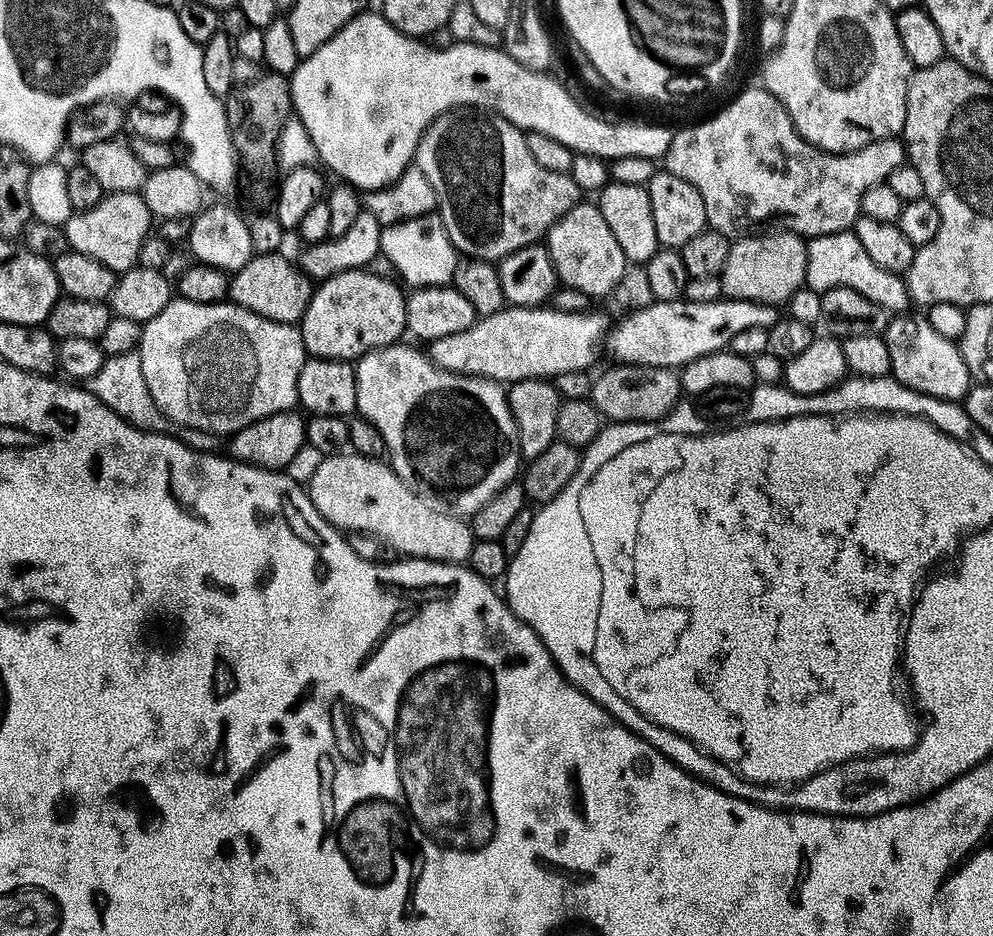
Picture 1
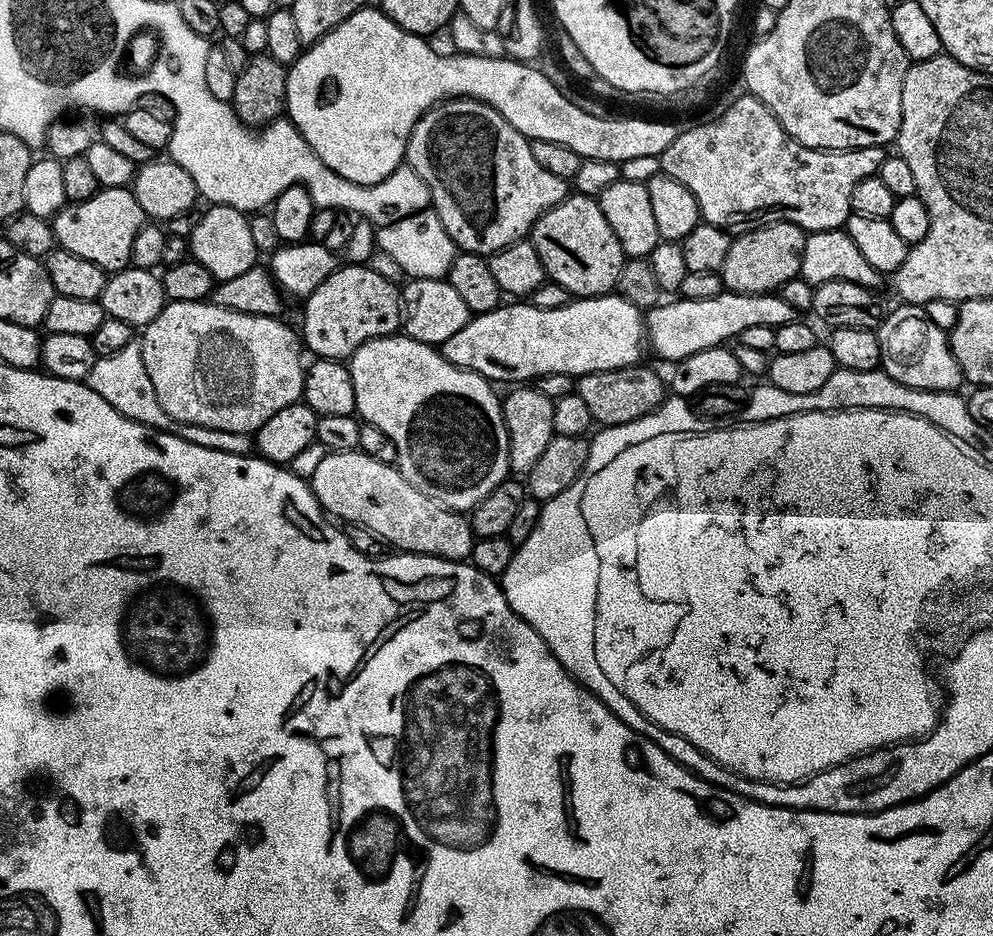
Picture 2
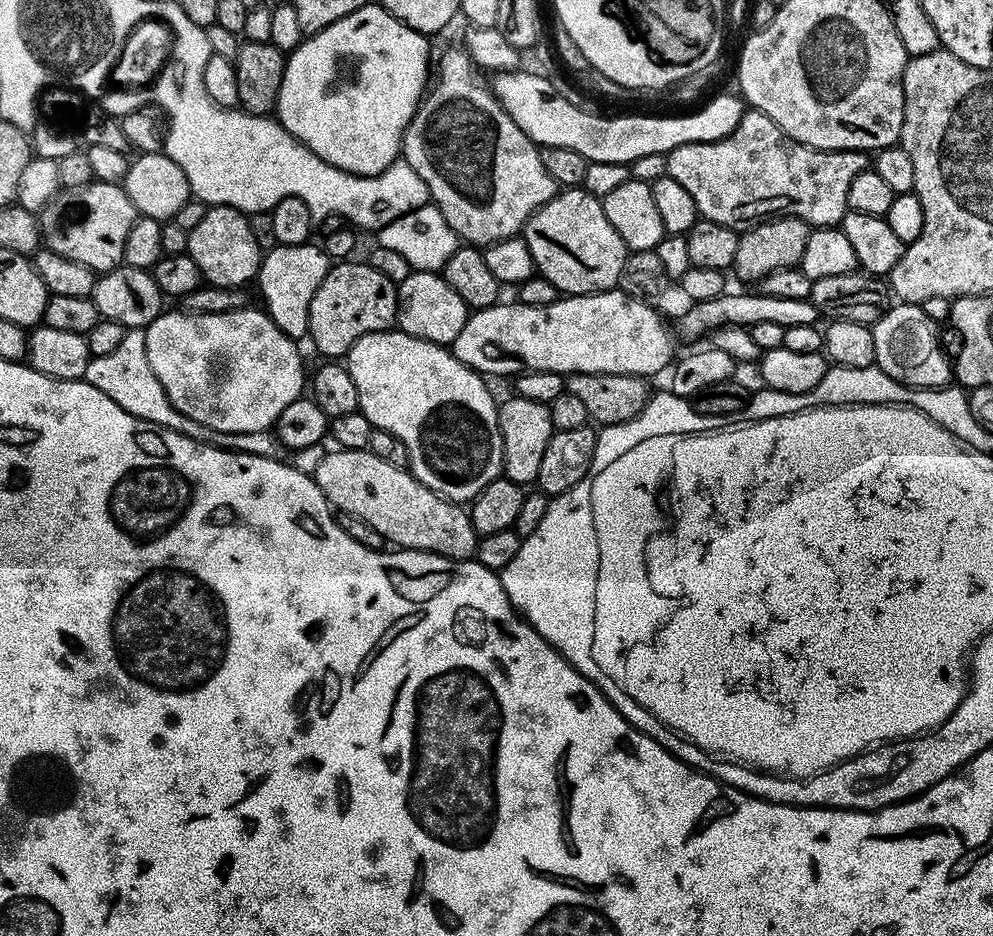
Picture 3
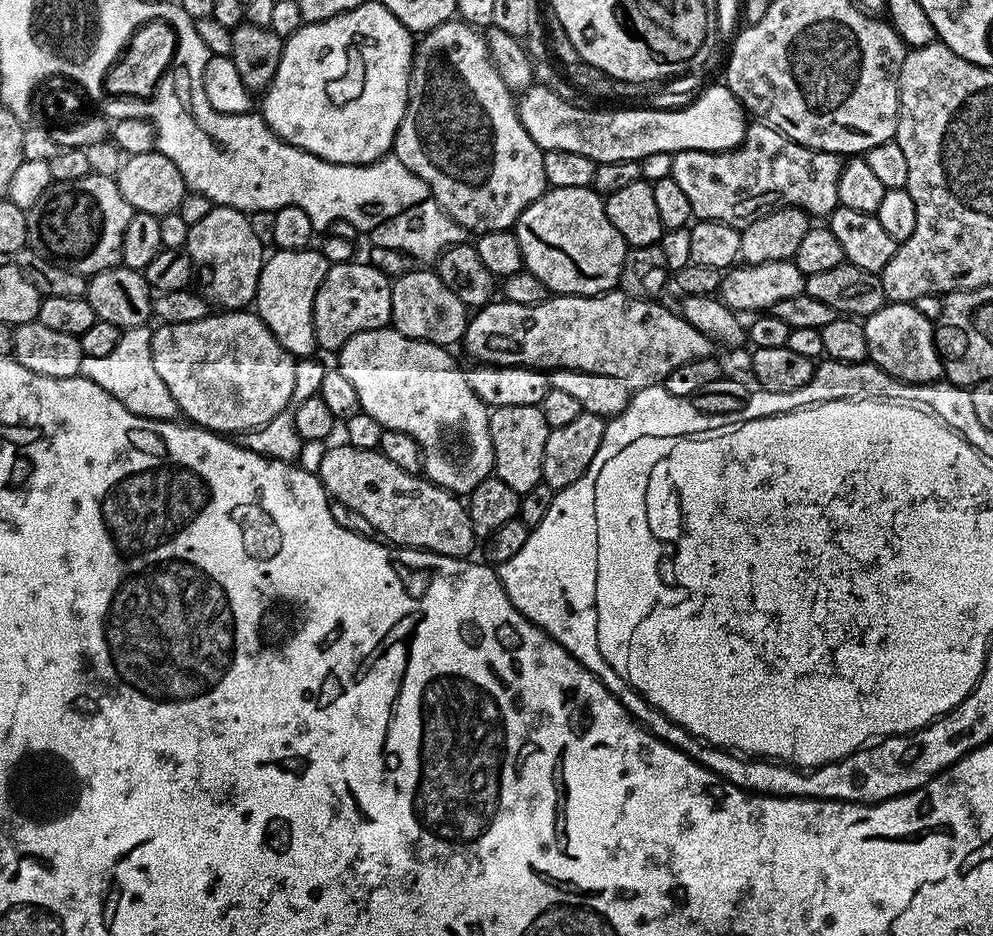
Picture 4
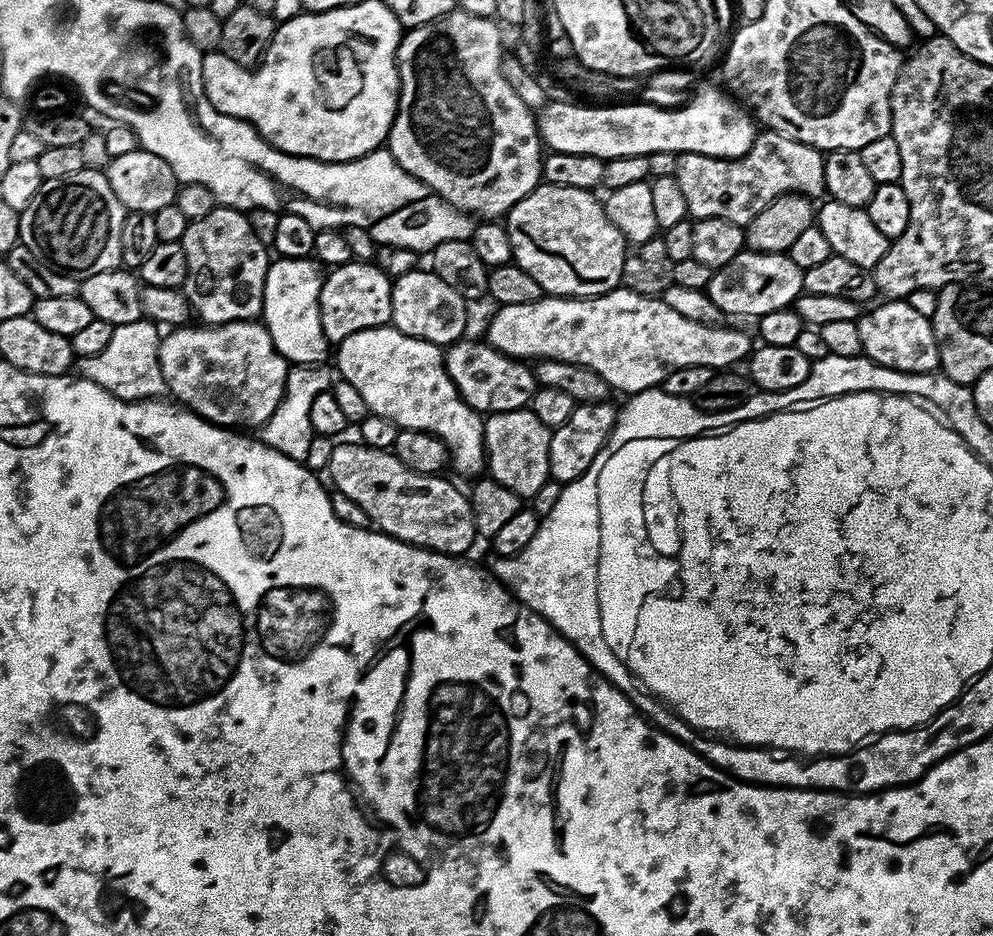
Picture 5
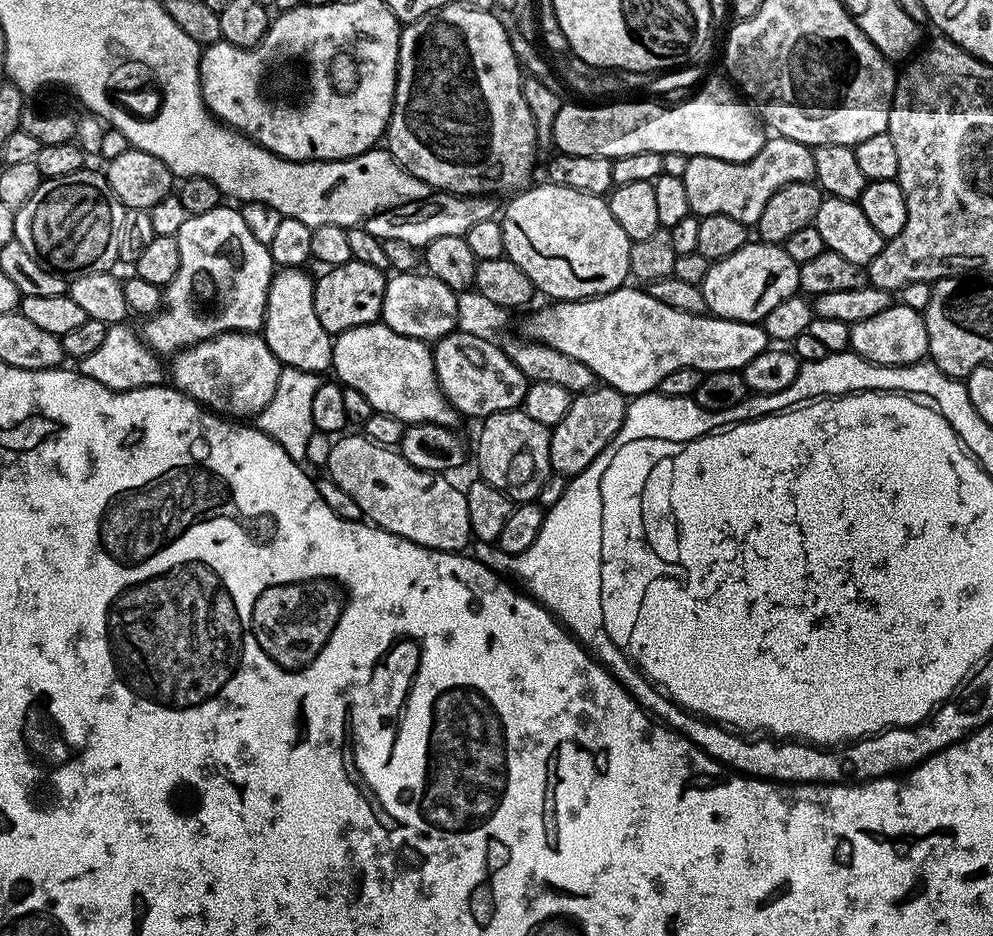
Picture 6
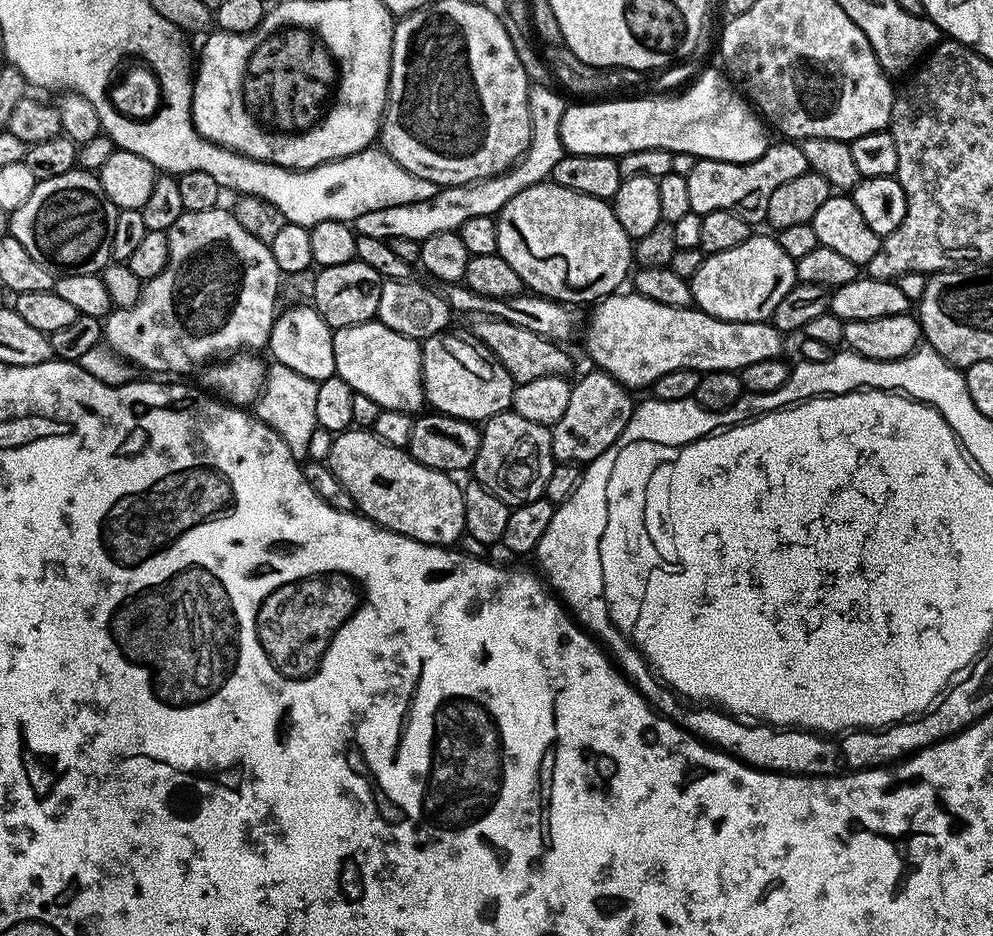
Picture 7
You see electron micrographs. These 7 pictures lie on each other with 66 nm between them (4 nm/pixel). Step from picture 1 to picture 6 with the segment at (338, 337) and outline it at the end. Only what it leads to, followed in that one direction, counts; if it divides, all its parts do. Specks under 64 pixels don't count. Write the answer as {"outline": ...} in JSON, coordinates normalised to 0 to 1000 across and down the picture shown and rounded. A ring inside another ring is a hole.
{"outline":[[[355,277],[351,282],[330,286],[327,292],[323,299],[317,300],[314,313],[316,335],[331,357],[341,357],[361,348],[378,346],[384,341],[389,302],[388,292],[384,287],[369,284],[369,280]]]}

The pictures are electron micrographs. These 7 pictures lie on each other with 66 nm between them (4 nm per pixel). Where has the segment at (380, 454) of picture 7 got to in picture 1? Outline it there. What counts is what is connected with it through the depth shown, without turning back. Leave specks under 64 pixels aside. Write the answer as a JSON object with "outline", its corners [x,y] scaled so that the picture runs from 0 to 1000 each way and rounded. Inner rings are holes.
{"outline":[[[358,485],[327,487],[324,498],[316,502],[316,511],[310,513],[308,525],[328,558],[347,569],[377,571],[397,583],[400,592],[411,596],[467,603],[477,580],[470,554],[444,545],[419,529],[386,490],[374,491]]]}

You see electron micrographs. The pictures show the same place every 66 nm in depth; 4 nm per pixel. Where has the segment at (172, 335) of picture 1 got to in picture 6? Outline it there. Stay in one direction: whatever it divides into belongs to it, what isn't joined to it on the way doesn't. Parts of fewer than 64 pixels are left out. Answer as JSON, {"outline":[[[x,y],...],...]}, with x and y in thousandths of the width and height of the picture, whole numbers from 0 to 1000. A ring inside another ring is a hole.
{"outline":[[[225,355],[210,363],[199,365],[172,381],[171,406],[182,419],[198,427],[206,436],[227,447],[256,447],[276,425],[276,417],[282,411],[282,384],[272,374],[265,358],[257,355]]]}

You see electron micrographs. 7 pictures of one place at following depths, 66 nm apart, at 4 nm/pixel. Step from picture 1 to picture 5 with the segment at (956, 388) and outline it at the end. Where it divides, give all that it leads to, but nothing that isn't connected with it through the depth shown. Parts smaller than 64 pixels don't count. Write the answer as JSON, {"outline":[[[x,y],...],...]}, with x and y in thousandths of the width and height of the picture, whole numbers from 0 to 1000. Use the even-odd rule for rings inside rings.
{"outline":[[[891,319],[886,324],[881,326],[883,329],[879,333],[871,332],[862,343],[864,358],[868,361],[869,379],[884,387],[884,391],[892,391],[905,397],[928,400],[944,396],[947,392],[947,379],[938,341],[924,335],[924,331],[920,331],[913,319]]]}

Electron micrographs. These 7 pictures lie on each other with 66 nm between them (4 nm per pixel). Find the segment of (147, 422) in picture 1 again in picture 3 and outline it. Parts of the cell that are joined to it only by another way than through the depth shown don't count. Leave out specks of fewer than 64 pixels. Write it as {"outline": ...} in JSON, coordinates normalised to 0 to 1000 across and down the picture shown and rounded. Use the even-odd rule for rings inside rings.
{"outline":[[[128,351],[121,369],[111,378],[94,380],[93,386],[87,391],[87,400],[84,405],[95,417],[103,417],[107,425],[112,425],[127,438],[137,449],[146,449],[152,453],[163,455],[167,459],[175,459],[192,470],[198,470],[204,474],[213,474],[217,479],[225,479],[232,483],[243,483],[253,487],[263,487],[273,491],[283,490],[288,480],[273,460],[269,462],[225,462],[203,455],[203,451],[195,451],[195,447],[187,447],[171,429],[167,417],[163,417],[163,408],[155,400],[151,392],[151,382],[147,382],[147,361],[145,351]]]}

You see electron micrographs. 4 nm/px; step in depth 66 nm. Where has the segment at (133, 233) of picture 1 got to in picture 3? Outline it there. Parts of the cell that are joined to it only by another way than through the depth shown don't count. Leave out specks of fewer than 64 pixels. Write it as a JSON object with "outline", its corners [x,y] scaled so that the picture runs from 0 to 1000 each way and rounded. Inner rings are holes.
{"outline":[[[94,194],[86,201],[66,201],[52,209],[50,216],[46,216],[46,220],[40,223],[40,254],[43,264],[54,271],[62,271],[62,276],[70,276],[70,280],[83,280],[83,284],[92,286],[98,293],[104,293],[125,282],[127,250],[131,250],[131,241],[135,241],[138,230],[135,216],[131,216],[121,197]]]}

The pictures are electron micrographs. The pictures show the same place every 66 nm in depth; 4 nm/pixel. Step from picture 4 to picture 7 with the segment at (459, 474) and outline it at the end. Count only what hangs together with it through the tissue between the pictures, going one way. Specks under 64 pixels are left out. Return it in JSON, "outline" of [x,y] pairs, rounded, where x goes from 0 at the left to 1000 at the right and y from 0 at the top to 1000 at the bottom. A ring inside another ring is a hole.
{"outline":[[[382,341],[370,342],[367,346],[339,350],[334,356],[338,401],[344,403],[355,419],[377,425],[381,434],[393,438],[405,438],[419,442],[428,435],[427,409],[423,399],[424,364],[393,353]]]}

